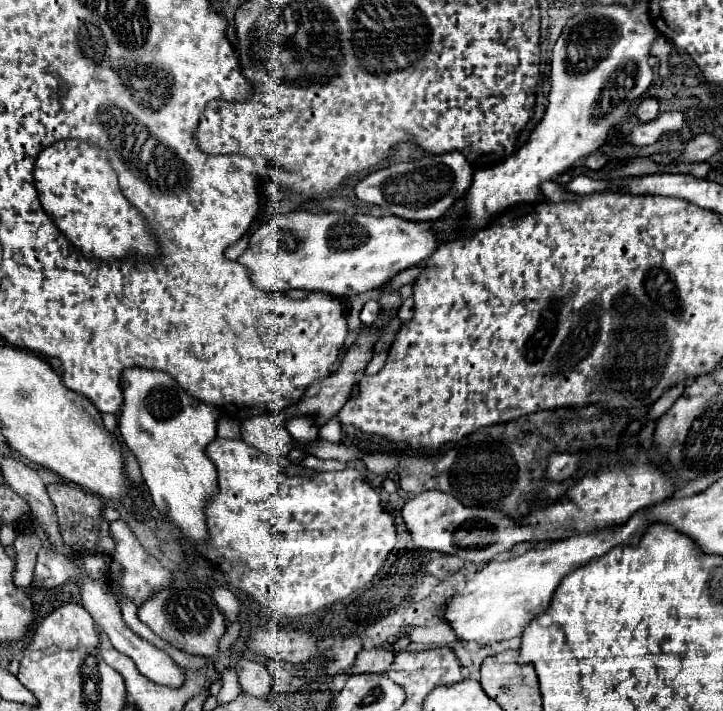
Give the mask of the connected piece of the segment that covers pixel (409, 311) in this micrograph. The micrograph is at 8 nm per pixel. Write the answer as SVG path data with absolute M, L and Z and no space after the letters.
M410 297L402 303L398 311L398 317L400 319L401 324L403 324L411 320L413 318L413 315L414 315L414 301Z

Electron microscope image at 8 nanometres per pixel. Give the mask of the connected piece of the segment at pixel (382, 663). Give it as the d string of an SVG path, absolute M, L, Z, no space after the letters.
M371 649L371 651L361 651L357 655L355 667L351 669L351 673L385 673L391 663L393 663L395 655L393 651L385 651L385 649Z

